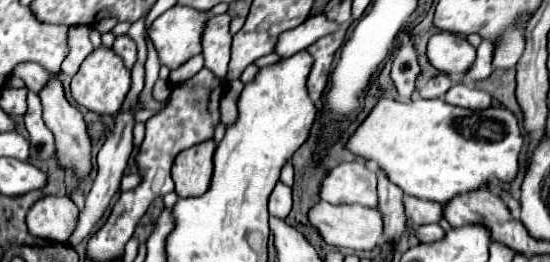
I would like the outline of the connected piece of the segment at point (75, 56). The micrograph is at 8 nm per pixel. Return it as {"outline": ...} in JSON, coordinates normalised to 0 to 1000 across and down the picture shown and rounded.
{"outline":[[[136,99],[136,107],[125,107],[125,153],[122,153],[122,176],[125,176],[125,198],[111,244],[111,275],[125,282],[125,290],[136,290],[147,237],[162,214],[162,198],[169,191],[169,168],[162,153],[162,122],[165,107],[158,99]]]}

